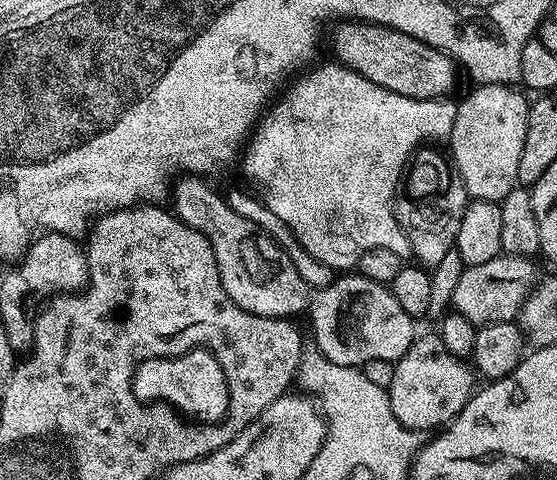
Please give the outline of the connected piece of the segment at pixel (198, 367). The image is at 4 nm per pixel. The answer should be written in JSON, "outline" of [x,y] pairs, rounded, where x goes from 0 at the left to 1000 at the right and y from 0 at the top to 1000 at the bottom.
{"outline":[[[361,725],[303,746],[266,744],[246,756],[235,792],[239,821],[260,838],[296,838],[354,879],[393,879],[413,848],[406,779],[377,731]]]}

